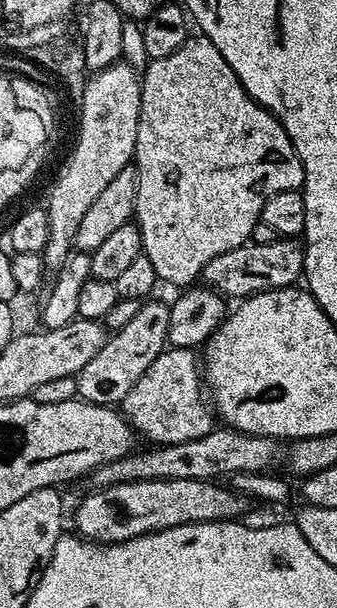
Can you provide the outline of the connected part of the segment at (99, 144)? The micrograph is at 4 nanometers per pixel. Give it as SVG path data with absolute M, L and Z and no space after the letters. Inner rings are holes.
M125 64L102 70L87 81L84 99L78 106L80 135L76 138L76 147L46 203L50 236L42 255L45 267L56 268L68 262L82 216L86 216L90 204L98 200L98 192L104 191L106 184L133 161L140 119L140 83L137 73Z

